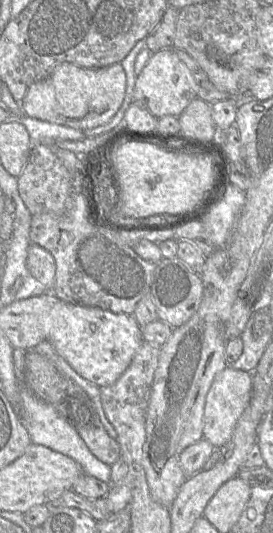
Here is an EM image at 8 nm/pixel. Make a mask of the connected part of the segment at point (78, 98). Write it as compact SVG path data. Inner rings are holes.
M63 62L46 79L30 86L20 105L25 116L83 131L109 121L119 110L125 97L125 91L126 74L120 63L104 68L82 68L69 62Z

